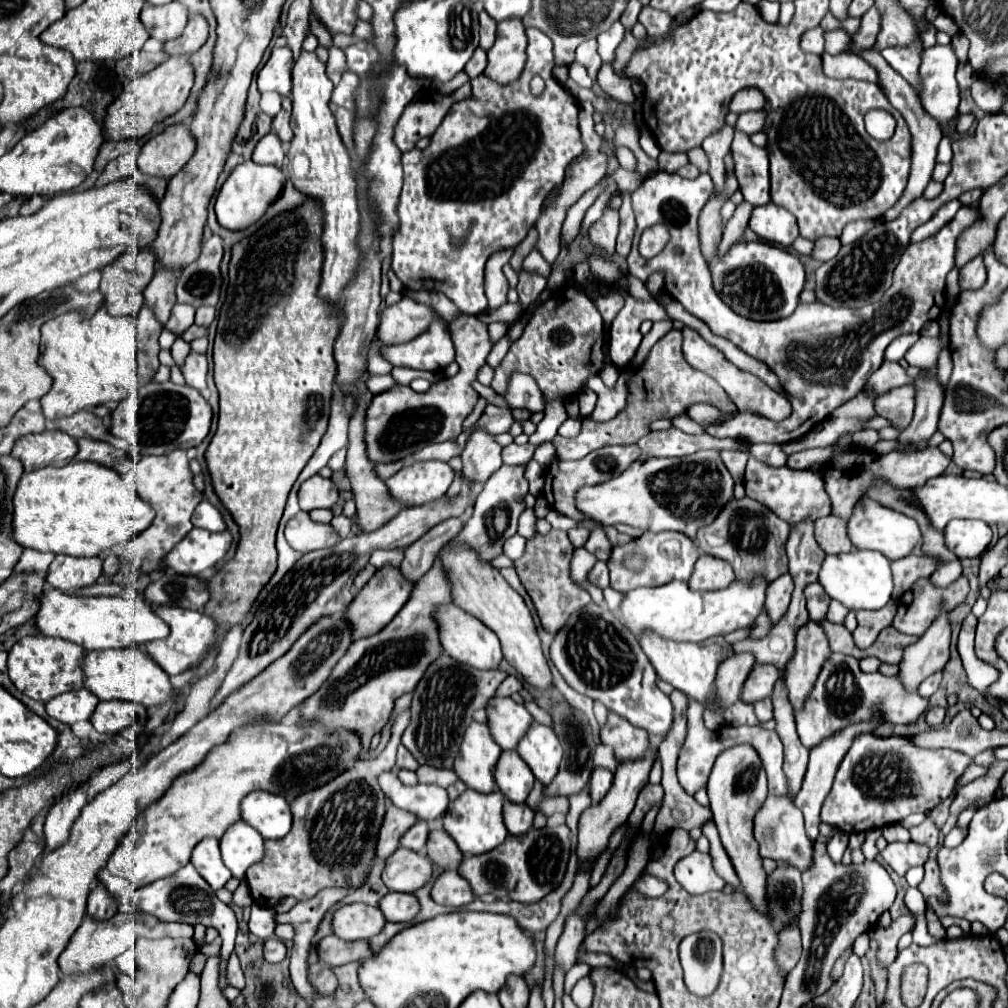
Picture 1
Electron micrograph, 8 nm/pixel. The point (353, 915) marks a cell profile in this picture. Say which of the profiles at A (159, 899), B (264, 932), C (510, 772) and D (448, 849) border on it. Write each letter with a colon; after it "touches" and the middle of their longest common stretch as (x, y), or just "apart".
A: apart
B: apart
C: apart
D: apart

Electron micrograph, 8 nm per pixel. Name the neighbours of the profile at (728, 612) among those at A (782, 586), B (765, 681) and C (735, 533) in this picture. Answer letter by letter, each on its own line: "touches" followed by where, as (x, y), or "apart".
A: touches (765, 595)
B: apart
C: touches (753, 576)

